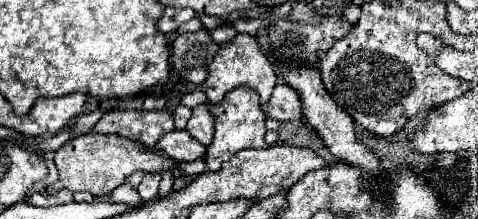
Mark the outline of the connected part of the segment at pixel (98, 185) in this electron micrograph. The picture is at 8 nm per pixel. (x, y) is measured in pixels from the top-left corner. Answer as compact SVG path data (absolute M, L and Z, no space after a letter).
M82 134L72 138L68 144L64 144L60 150L56 150L56 168L58 168L58 182L52 184L48 188L50 194L68 188L70 192L76 190L86 190L90 194L94 194L96 198L110 194L114 188L118 188L132 172L136 170L144 170L144 172L158 172L162 174L164 170L172 170L174 178L184 176L188 182L192 180L190 176L186 176L182 170L174 168L170 160L166 160L164 156L158 154L150 154L146 152L146 148L140 142L130 142L128 138L122 138L118 134Z

